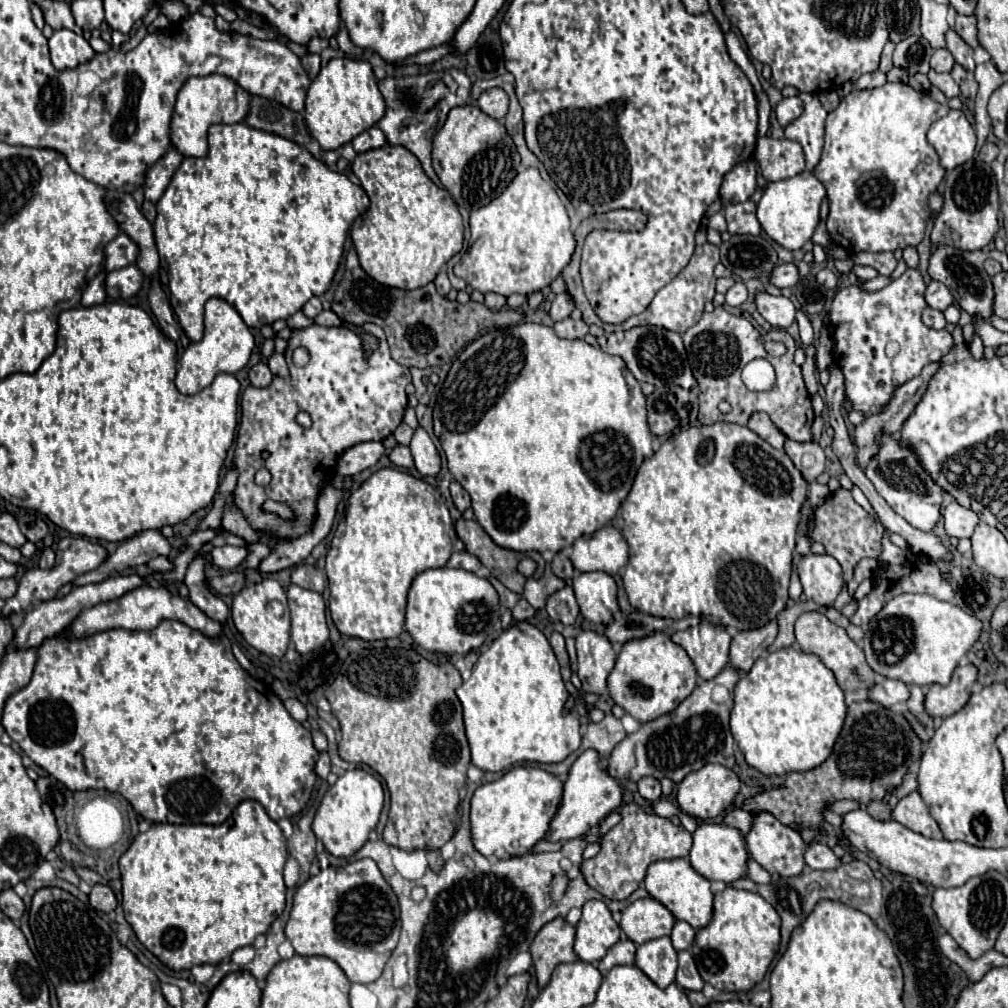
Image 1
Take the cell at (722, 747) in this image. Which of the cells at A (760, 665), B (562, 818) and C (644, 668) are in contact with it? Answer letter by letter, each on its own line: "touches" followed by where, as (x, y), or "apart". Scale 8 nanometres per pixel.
A: touches (729, 726)
B: touches (610, 775)
C: touches (674, 709)

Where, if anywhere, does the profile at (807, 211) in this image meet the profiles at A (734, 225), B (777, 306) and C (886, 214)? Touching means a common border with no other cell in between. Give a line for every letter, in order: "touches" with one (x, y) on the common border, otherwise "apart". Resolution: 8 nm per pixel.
A: touches (757, 219)
B: apart
C: touches (820, 182)

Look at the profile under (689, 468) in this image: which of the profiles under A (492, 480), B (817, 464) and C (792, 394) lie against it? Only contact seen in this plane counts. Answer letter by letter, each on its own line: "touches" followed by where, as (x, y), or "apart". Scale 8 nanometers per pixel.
A: touches (635, 476)
B: touches (795, 466)
C: touches (724, 421)

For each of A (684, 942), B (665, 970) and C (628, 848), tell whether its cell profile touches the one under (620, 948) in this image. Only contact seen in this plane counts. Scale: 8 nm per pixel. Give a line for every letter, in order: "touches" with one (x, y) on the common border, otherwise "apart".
A: apart
B: touches (635, 954)
C: apart

